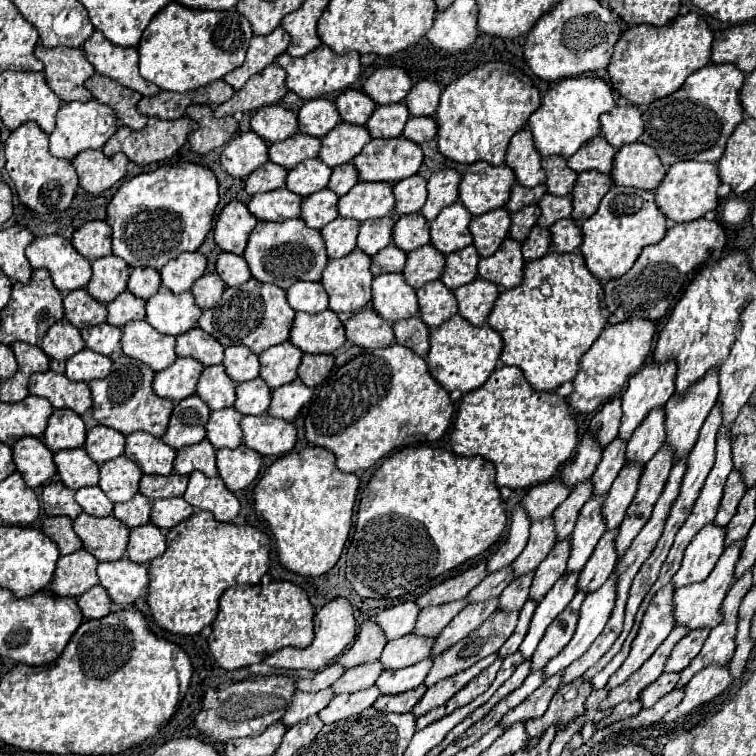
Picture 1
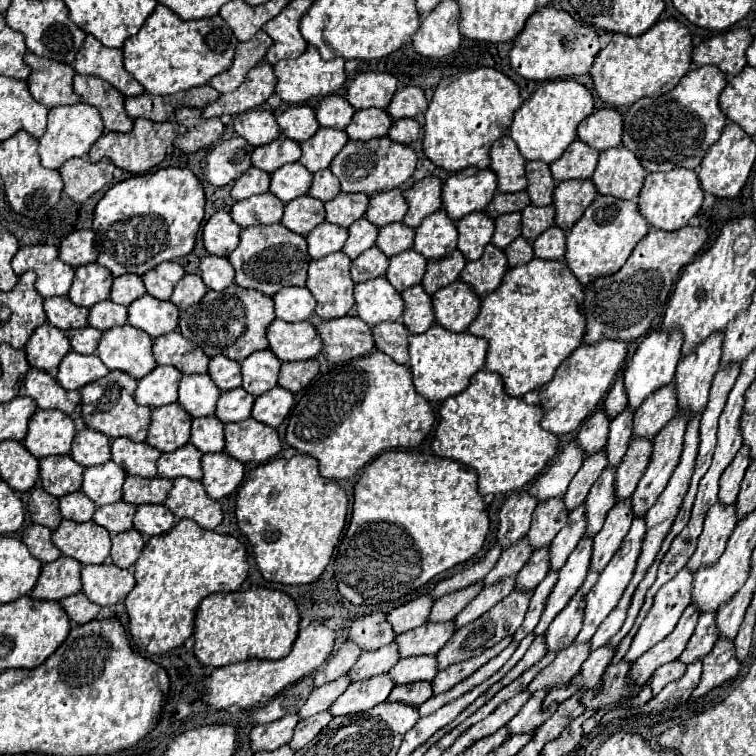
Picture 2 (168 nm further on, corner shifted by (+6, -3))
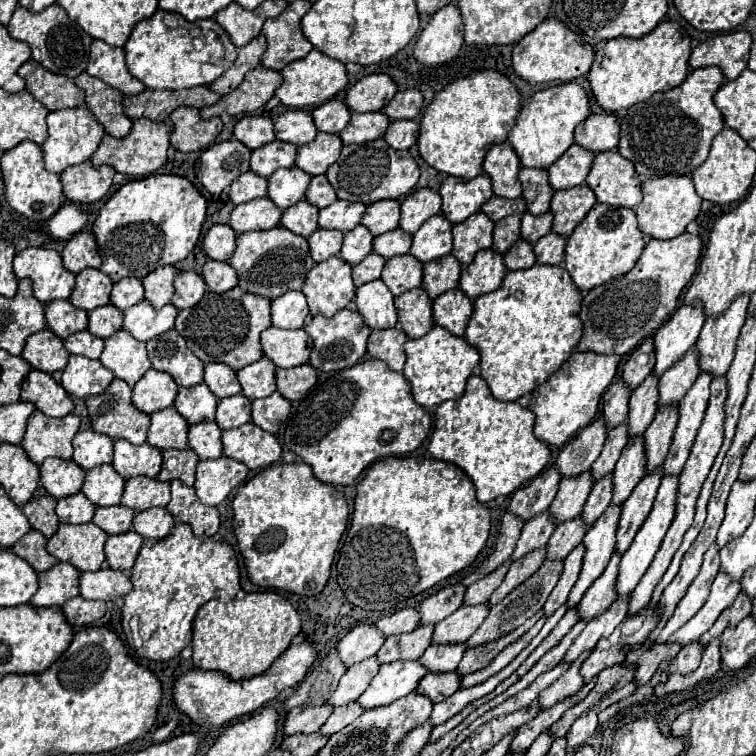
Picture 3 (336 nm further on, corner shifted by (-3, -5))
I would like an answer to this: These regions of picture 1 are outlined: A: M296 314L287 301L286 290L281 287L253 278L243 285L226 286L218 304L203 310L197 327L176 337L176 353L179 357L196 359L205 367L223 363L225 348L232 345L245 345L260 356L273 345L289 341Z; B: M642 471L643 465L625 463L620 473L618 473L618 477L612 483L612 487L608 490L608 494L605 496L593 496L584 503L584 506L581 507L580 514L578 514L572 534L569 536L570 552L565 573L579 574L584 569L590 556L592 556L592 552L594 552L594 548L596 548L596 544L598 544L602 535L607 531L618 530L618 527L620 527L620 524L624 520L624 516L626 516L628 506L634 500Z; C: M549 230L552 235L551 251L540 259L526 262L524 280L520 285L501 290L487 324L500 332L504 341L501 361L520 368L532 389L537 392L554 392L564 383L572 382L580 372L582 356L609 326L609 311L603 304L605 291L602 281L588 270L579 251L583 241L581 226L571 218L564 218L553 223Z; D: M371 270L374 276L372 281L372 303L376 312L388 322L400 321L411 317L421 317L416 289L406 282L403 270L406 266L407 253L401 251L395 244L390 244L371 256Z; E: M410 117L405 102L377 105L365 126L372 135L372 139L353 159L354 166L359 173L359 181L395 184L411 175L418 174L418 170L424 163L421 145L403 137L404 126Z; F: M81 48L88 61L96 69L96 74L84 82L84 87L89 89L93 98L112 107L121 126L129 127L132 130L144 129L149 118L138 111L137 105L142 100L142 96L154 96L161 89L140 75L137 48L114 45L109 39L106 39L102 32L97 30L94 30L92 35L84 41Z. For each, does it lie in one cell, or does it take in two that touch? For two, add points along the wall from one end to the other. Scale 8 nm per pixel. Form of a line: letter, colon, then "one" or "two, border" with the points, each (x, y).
A: two, border (197, 326), (211, 334), (224, 348)
B: two, border (605, 496), (601, 503), (600, 513), (604, 527), (607, 530)
C: two, border (551, 249), (553, 252), (578, 251)
D: two, border (402, 272), (383, 272), (375, 276)
E: two, border (402, 136), (387, 137), (372, 138)
F: two, border (96, 74), (109, 76), (142, 95)

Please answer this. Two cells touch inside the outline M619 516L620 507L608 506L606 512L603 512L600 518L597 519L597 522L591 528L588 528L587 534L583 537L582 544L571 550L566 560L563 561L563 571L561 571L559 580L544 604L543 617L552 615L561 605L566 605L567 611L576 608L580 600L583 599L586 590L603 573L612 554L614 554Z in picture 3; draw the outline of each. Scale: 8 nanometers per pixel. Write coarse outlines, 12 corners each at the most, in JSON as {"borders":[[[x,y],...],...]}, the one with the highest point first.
{"borders":[[[620,507],[606,508],[583,537],[579,577],[567,597],[576,608],[614,554]],[[584,547],[563,561],[555,588],[544,604],[543,617],[566,605],[579,577]]]}

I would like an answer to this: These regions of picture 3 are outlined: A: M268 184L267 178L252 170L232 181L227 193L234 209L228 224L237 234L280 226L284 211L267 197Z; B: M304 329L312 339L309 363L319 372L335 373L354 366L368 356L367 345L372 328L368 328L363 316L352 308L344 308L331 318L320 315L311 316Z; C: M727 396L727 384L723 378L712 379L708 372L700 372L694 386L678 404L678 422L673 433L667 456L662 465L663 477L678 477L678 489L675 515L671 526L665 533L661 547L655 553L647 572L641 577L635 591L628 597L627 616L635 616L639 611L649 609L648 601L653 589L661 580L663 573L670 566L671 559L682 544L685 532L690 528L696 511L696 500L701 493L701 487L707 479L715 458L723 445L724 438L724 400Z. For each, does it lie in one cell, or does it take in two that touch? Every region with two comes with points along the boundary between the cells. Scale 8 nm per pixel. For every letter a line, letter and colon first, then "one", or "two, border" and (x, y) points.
A: two, border (266, 197), (256, 196), (234, 206)
B: one
C: two, border (712, 379), (709, 384), (709, 396), (704, 415), (678, 477)

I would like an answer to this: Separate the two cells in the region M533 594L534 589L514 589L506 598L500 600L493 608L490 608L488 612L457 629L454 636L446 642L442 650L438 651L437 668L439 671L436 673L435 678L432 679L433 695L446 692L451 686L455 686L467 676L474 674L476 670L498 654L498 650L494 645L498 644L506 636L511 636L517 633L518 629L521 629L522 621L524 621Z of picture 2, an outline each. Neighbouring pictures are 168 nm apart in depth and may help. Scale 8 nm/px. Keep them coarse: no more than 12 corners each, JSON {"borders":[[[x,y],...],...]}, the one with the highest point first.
{"borders":[[[514,589],[457,629],[438,670],[479,656],[521,629],[534,589]],[[496,646],[479,656],[439,670],[433,695],[446,692],[498,654]]]}

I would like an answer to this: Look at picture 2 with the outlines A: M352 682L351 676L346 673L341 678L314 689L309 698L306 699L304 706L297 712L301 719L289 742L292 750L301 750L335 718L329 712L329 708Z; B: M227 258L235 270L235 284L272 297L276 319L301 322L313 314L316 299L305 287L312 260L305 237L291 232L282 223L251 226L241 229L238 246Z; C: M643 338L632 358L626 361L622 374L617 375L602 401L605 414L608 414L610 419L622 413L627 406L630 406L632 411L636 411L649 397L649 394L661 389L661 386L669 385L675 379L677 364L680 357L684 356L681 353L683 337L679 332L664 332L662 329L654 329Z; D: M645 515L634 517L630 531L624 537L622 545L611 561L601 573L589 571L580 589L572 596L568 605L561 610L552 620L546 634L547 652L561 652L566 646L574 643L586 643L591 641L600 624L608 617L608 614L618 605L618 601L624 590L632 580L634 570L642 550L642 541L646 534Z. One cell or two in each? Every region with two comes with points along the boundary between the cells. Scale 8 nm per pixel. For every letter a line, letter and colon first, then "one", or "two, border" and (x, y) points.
A: two, border (328, 711), (319, 711), (301, 719)
B: two, border (304, 287), (285, 286), (272, 297)
C: two, border (622, 374), (625, 390), (627, 405)
D: two, border (600, 573), (595, 584), (585, 596), (582, 624), (573, 639), (574, 641)

